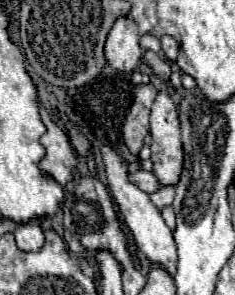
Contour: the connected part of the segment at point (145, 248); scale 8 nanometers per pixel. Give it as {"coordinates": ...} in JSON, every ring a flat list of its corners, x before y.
{"coordinates":[[103,145,101,149,101,155,103,155,103,167,105,167,105,181,107,181,107,187,111,189,113,197,117,199,119,207,121,207,121,213,125,215,125,223,127,227,131,229,133,233,133,239,139,247,139,251,145,253,145,257,155,263,155,265,161,265,169,275,175,275,175,267,177,267,177,245,175,245,175,239,173,239,173,233,171,229,165,225,161,213,155,209,155,205,149,201,149,195,145,191,141,191,137,185,133,185,129,179,127,179,127,167,123,165,123,159,119,157,119,153,113,149,113,147,107,147]]}

